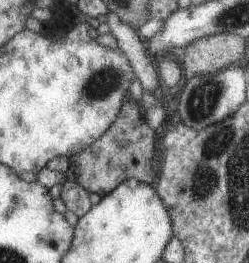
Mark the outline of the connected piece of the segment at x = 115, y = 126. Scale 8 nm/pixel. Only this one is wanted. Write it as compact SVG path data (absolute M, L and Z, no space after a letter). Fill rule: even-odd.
M130 93L122 98L122 105L109 128L91 146L68 157L66 178L81 185L88 193L95 192L100 197L112 191L120 182L135 179L151 186L153 154L155 154L154 130L151 130L139 113L139 105Z

